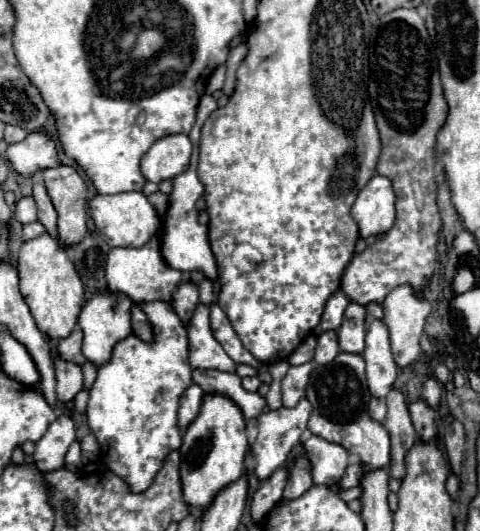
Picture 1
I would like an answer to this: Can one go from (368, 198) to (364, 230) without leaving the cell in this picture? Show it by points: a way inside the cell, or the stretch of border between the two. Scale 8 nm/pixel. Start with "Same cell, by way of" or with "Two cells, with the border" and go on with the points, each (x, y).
Same cell, by way of (365, 214)

